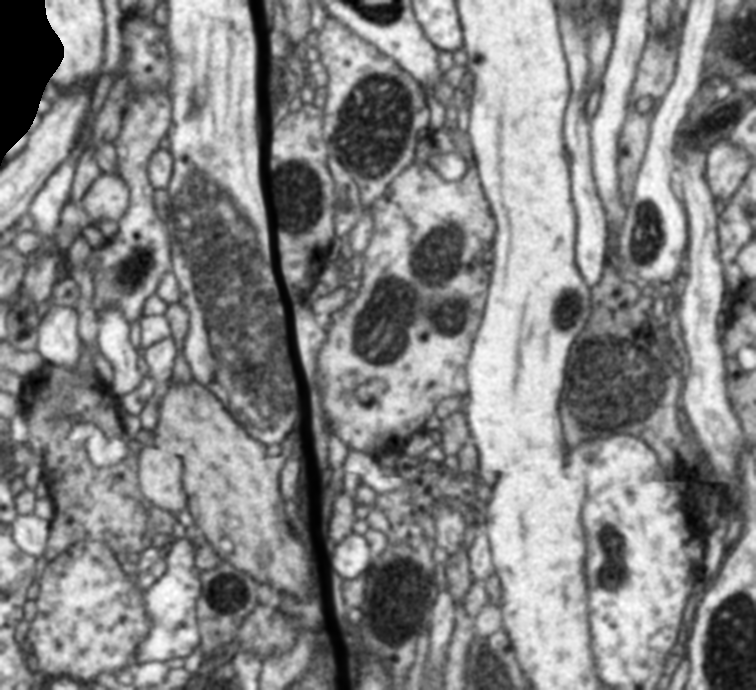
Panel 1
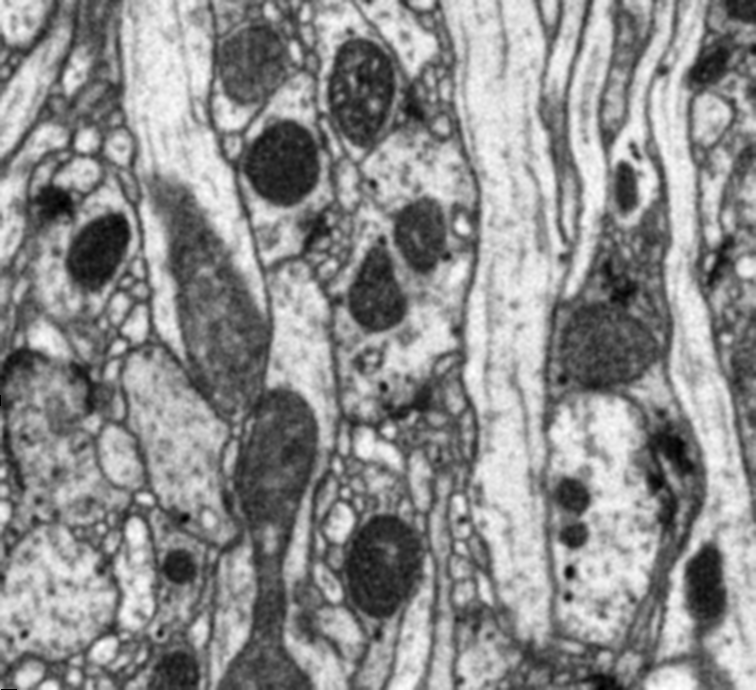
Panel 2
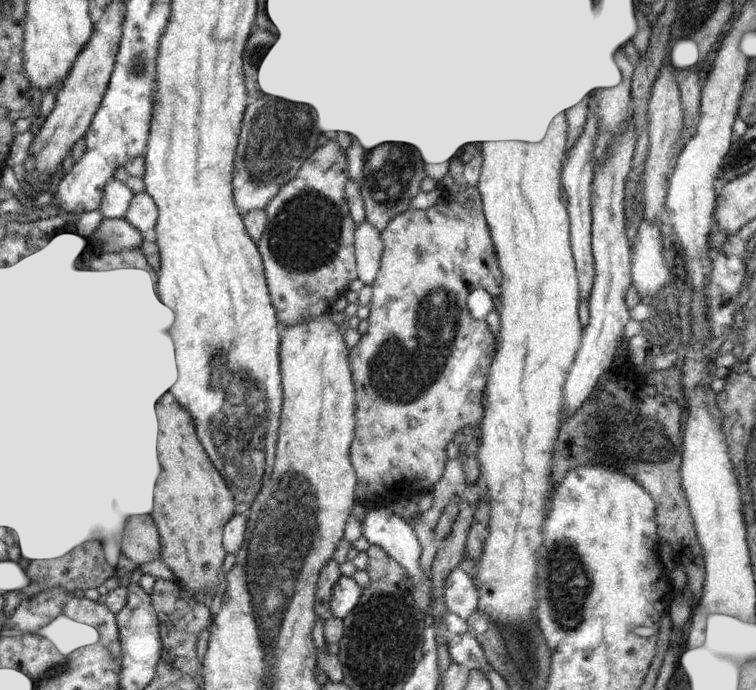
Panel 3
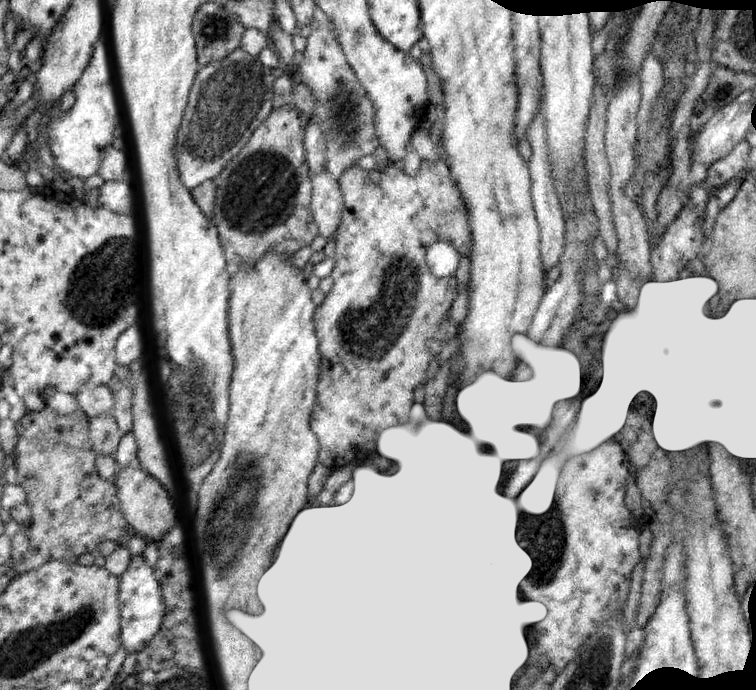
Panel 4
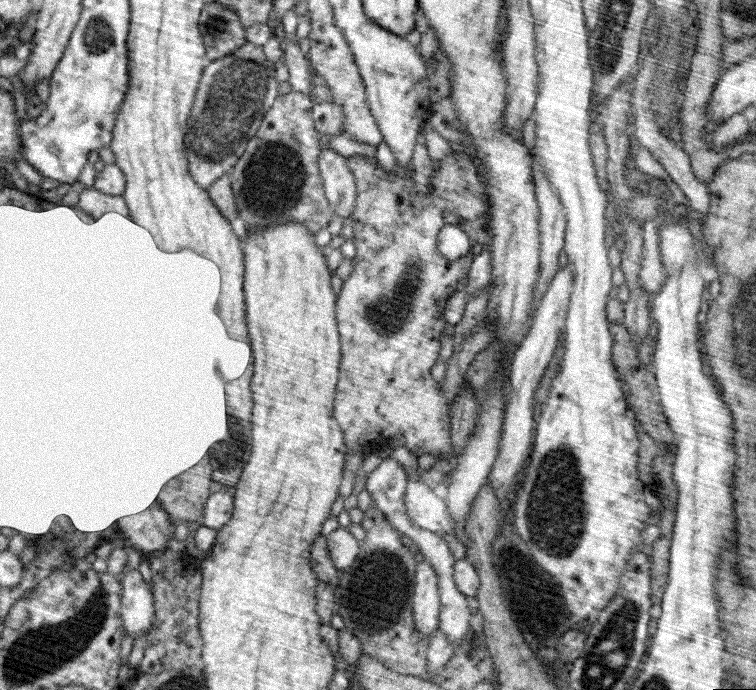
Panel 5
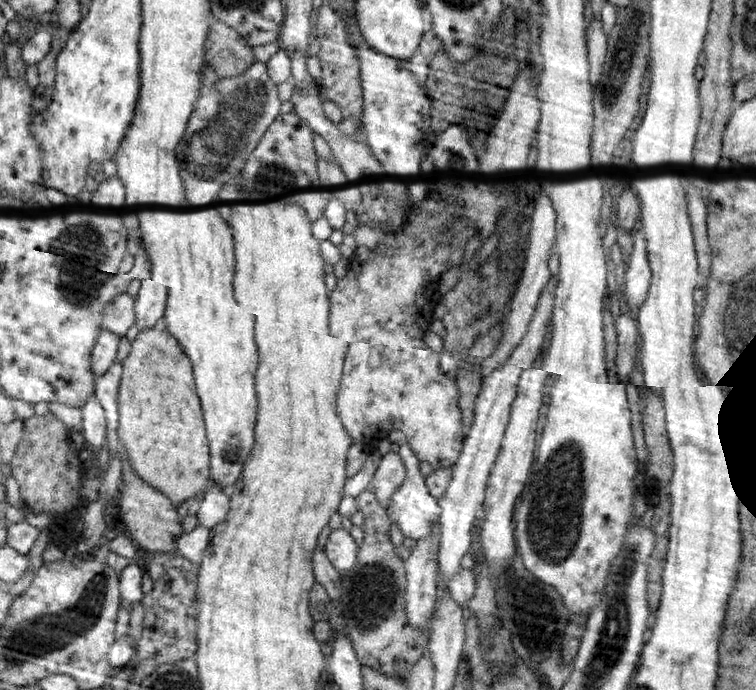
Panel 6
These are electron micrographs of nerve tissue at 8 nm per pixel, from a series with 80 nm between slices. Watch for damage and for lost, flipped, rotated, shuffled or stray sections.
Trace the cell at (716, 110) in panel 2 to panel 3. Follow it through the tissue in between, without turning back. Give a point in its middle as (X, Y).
(739, 201)

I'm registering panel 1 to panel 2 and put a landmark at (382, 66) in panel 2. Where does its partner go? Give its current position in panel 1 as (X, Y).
(399, 98)

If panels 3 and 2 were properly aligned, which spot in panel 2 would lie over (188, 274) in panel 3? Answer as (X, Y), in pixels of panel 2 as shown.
(169, 207)

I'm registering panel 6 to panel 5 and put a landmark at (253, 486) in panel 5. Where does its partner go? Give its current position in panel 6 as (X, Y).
(252, 479)

